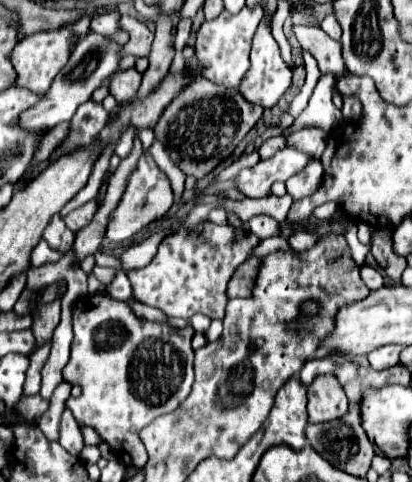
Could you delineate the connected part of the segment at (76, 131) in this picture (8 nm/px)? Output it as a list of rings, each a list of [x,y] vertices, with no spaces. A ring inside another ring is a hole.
[[[94,101],[84,103],[70,121],[72,131],[70,131],[68,139],[62,143],[60,149],[56,149],[56,153],[52,153],[50,159],[56,161],[64,153],[64,149],[72,151],[78,145],[92,143],[98,137],[100,129],[106,125],[106,121],[108,121],[108,113],[104,111],[104,107],[100,103],[94,103]]]

